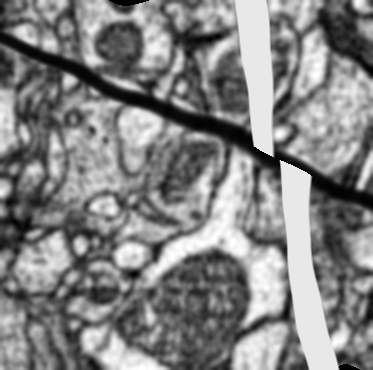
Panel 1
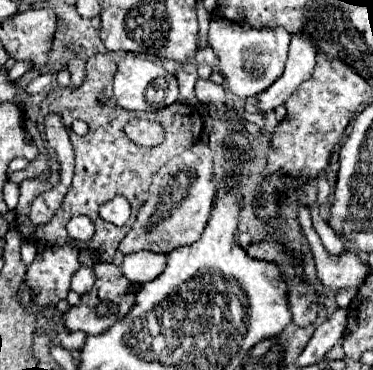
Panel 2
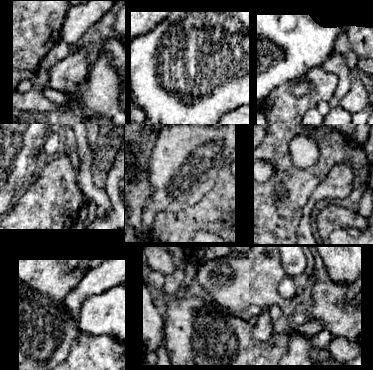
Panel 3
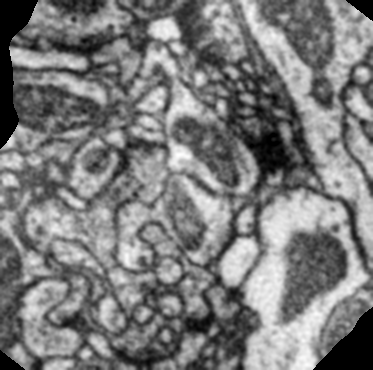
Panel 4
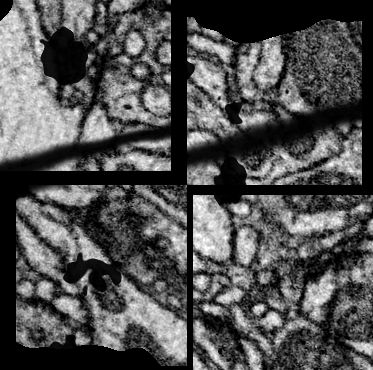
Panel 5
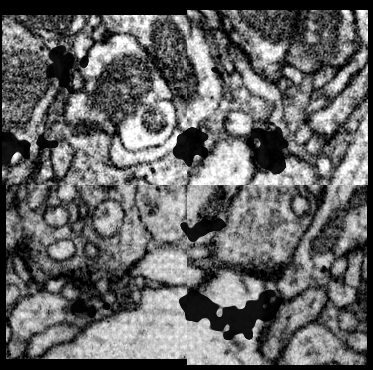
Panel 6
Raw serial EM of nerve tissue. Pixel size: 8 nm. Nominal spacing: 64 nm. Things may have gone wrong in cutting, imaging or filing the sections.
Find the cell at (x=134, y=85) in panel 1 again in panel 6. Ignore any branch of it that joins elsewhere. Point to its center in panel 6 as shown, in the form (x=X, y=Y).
(x=152, y=125)

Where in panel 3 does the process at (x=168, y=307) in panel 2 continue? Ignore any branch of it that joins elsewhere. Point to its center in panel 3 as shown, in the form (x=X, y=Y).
(x=210, y=55)

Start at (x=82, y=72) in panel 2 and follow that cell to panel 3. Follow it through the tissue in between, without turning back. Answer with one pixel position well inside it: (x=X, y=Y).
(x=261, y=334)

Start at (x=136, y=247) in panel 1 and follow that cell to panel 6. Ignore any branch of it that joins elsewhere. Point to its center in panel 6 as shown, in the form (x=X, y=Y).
(x=171, y=266)

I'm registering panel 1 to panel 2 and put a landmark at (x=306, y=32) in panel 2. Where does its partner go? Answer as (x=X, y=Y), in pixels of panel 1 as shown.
(x=315, y=38)

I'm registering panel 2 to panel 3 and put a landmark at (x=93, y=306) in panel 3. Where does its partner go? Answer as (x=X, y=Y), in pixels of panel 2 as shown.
(x=280, y=60)

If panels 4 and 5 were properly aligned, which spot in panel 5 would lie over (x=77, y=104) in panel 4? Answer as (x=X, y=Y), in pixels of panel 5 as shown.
(x=317, y=200)

